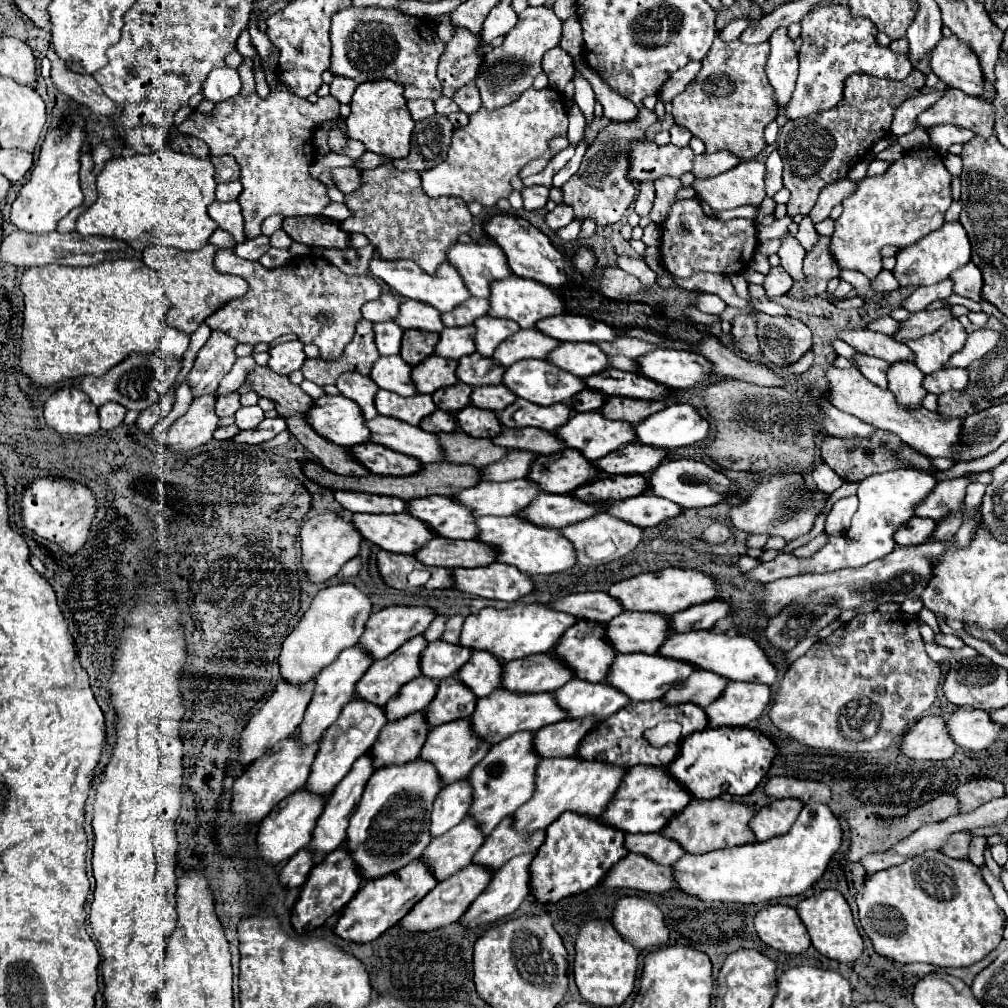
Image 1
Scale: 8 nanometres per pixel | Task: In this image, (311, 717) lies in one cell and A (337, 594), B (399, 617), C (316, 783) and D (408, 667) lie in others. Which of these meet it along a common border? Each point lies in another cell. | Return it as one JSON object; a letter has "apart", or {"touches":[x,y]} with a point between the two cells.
{"A":{"touches":[335,659]},"B":{"touches":[366,650]},"C":{"touches":[337,717]},"D":{"touches":[361,677]}}

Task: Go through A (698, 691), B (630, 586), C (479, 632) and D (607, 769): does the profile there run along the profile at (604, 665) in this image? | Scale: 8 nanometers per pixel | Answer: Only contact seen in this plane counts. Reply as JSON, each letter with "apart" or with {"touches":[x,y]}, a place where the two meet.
{"A":"apart","B":"apart","C":{"touches":[563,634]},"D":"apart"}

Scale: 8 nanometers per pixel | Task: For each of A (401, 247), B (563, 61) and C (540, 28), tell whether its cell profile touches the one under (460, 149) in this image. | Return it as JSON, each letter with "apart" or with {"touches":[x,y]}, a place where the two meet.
{"A":{"touches":[439,196]},"B":{"touches":[555,89]},"C":{"touches":[509,103]}}

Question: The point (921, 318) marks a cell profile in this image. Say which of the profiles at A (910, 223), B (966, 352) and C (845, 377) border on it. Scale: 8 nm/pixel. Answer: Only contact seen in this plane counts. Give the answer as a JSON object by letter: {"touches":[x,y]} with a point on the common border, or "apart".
{"A":"apart","B":"apart","C":"apart"}

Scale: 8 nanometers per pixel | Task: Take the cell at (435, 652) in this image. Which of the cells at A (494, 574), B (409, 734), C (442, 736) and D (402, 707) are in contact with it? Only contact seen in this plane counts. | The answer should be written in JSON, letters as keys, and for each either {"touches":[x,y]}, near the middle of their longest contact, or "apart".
{"A":"apart","B":"apart","C":"apart","D":{"touches":[430,677]}}

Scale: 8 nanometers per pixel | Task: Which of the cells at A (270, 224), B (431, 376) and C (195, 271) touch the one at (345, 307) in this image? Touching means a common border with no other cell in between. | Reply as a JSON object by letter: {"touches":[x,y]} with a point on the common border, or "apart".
{"A":"apart","B":"apart","C":{"touches":[228,273]}}

